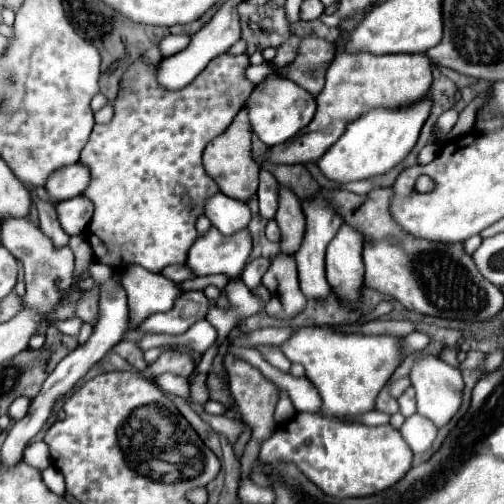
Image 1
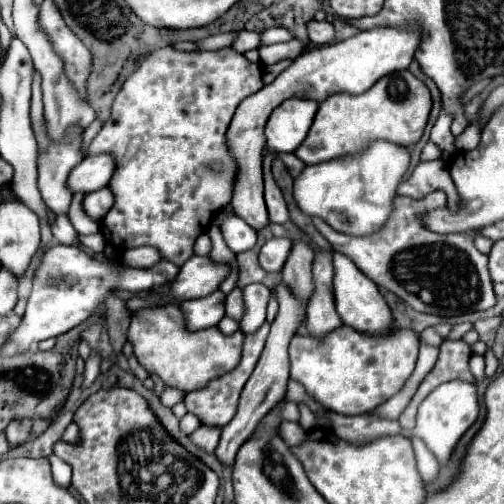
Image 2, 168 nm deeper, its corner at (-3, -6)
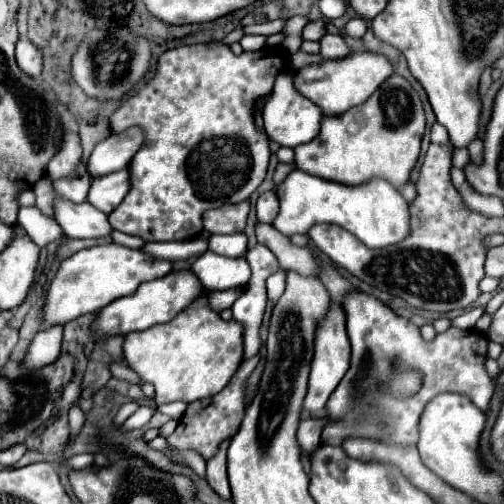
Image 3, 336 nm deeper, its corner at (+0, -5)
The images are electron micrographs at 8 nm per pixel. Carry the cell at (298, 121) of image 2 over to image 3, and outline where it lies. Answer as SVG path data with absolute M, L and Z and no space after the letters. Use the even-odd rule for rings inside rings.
M289 70L281 72L277 76L273 92L263 108L263 124L265 124L265 132L269 134L269 138L275 140L277 144L289 146L289 148L311 142L321 130L321 118L323 118L323 112L319 110L319 106L315 106L309 98L301 96L295 90L292 72Z

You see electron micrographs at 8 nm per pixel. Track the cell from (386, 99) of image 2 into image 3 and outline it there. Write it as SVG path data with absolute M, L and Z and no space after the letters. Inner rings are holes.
M393 74L379 86L379 90L373 92L373 96L365 104L355 106L341 116L333 116L333 118L325 116L321 122L319 136L295 148L295 166L307 174L329 178L331 182L339 182L339 184L353 186L353 184L365 184L373 178L381 178L391 182L391 186L395 186L397 190L401 190L401 186L409 182L409 176L419 160L423 132L425 132L425 112L417 92L411 88L411 84L405 78Z

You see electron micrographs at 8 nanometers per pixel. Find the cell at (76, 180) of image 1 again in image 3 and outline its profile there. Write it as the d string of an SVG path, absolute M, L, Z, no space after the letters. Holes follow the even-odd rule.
M131 126L119 134L111 134L95 146L87 162L87 172L91 176L105 176L123 170L129 166L139 146L143 146L143 130L139 130L139 126Z

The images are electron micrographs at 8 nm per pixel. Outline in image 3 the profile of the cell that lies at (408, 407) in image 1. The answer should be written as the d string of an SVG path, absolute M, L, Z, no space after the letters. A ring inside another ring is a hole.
M363 292L347 294L343 308L347 314L347 334L351 340L351 366L327 402L329 420L323 428L321 444L341 446L343 438L375 438L379 442L397 444L397 446L417 446L419 418L421 418L427 402L443 392L463 394L463 396L471 398L471 402L483 412L489 408L489 400L491 400L495 386L485 370L485 360L487 360L487 336L485 334L481 334L475 328L461 330L461 328L451 326L443 334L437 334L433 340L425 342L419 334L419 328L413 322L397 316L389 306L379 302L375 296L369 296ZM393 366L417 370L421 374L421 388L419 388L419 392L415 392L415 396L395 398L385 386L379 386L379 384L389 382Z

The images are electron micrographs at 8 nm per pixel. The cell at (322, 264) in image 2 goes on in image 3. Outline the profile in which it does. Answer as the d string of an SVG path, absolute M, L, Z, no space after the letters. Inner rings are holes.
M331 304L327 318L319 324L319 330L317 330L315 356L311 364L311 376L309 376L309 392L305 396L305 410L309 412L309 418L313 420L327 418L327 410L325 410L327 398L333 394L333 390L337 388L337 384L341 382L341 378L345 376L349 368L347 346L349 346L349 338L345 332L345 312L337 304Z

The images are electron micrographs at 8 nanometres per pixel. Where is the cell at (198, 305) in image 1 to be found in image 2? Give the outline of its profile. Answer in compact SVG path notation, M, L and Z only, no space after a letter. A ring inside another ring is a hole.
M214 291L212 295L200 299L182 301L180 311L184 315L186 331L200 331L208 327L216 327L218 321L224 317L224 293Z

